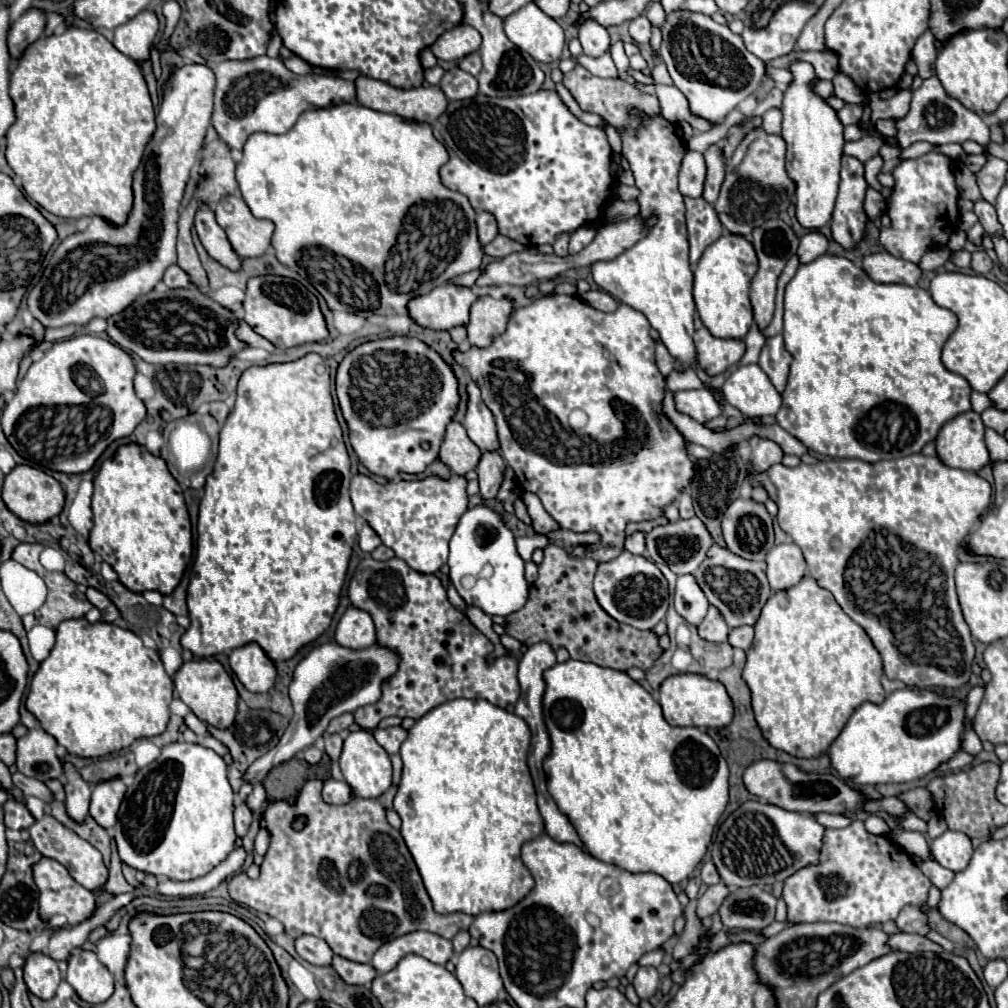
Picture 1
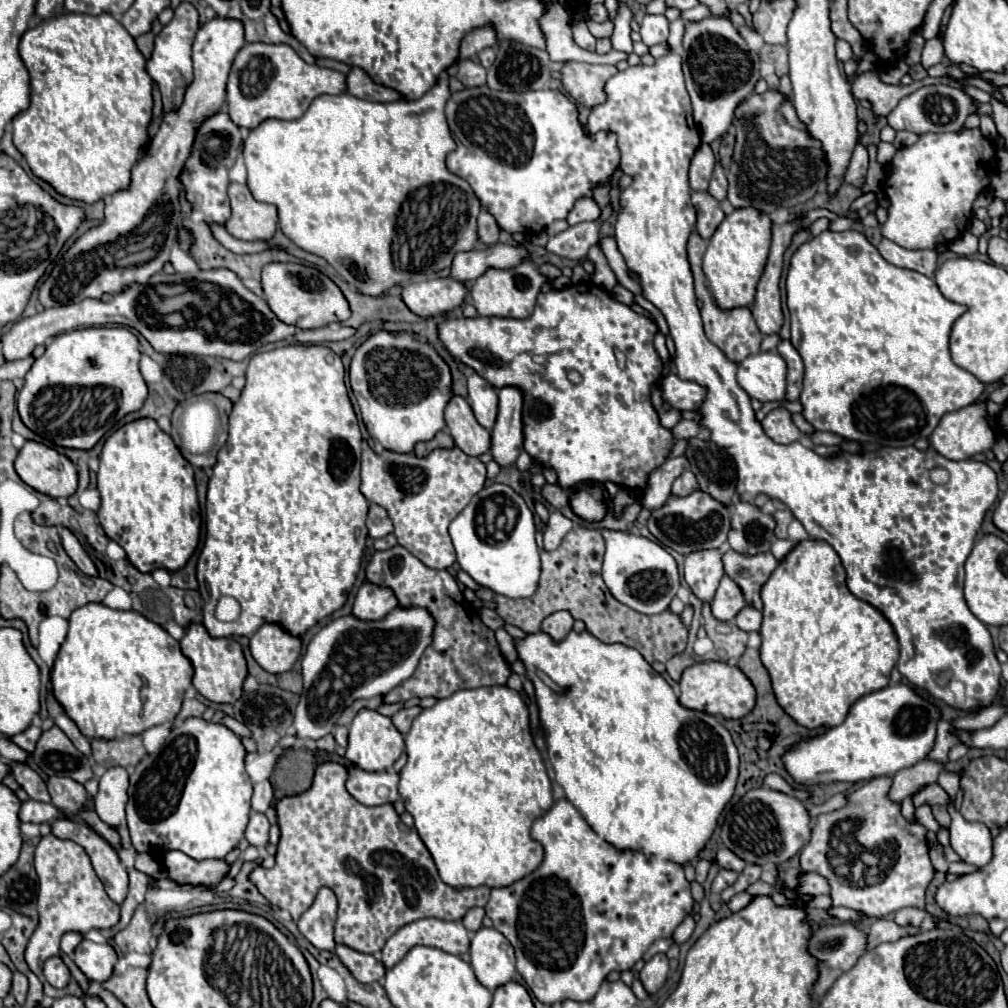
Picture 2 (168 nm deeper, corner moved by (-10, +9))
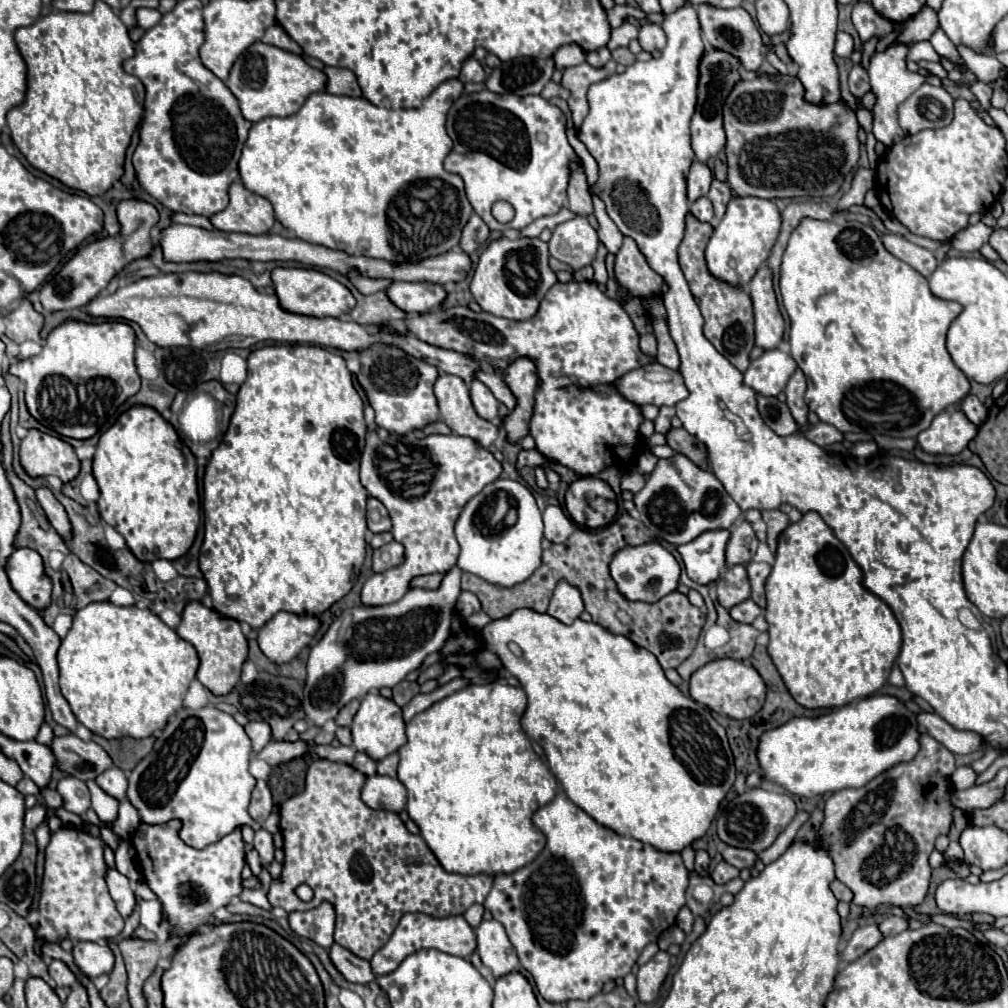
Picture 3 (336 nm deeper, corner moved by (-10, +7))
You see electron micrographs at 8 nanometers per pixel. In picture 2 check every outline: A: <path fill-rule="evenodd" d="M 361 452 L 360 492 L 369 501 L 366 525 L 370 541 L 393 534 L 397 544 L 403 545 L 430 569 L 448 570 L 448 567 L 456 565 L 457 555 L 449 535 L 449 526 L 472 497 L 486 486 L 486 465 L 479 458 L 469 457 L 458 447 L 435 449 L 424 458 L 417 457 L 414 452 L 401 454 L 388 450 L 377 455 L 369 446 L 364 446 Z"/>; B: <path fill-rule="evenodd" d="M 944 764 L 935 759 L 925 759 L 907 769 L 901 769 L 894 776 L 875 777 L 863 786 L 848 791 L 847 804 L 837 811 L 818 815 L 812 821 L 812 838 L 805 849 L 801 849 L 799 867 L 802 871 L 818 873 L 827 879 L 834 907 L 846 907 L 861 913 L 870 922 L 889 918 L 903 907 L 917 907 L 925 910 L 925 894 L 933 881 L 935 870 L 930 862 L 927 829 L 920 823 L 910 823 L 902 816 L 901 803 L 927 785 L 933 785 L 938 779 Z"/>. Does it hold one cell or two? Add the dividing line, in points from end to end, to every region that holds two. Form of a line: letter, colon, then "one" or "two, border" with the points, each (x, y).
A: two, border (369, 504), (378, 504), (387, 513), (392, 524), (393, 533)
B: two, border (890, 777), (891, 783), (886, 795), (894, 803), (900, 804)

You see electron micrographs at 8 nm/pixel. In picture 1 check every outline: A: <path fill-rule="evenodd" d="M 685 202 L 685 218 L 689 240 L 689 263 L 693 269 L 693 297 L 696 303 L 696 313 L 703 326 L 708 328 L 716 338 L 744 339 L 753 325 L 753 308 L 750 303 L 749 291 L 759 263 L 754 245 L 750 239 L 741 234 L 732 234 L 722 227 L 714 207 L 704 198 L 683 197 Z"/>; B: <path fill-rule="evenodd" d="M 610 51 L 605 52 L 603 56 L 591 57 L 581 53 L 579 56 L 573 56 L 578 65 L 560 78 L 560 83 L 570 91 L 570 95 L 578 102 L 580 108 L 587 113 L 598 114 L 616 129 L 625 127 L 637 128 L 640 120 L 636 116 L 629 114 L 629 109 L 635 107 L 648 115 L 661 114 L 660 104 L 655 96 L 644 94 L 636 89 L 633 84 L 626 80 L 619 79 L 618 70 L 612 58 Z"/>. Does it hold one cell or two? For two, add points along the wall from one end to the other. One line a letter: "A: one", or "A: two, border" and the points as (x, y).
A: two, border (724, 230), (701, 253), (694, 269)
B: two, border (578, 63), (595, 75), (618, 79)

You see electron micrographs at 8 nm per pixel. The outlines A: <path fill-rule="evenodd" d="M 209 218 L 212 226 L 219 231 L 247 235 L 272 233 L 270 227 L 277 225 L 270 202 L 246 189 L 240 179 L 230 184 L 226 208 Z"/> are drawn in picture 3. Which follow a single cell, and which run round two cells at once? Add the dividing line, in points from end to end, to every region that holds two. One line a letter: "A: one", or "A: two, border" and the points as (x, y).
A: one

